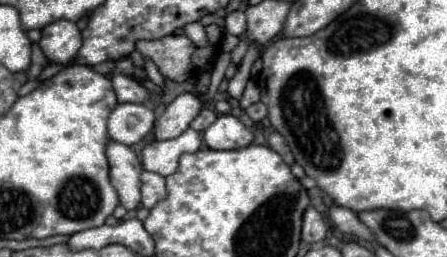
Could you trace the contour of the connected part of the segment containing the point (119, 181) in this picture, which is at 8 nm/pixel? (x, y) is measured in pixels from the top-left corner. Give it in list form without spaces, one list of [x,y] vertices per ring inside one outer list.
[[[110,140],[106,148],[110,164],[110,182],[118,192],[120,204],[126,210],[136,210],[140,206],[140,174],[142,164],[130,146]]]

